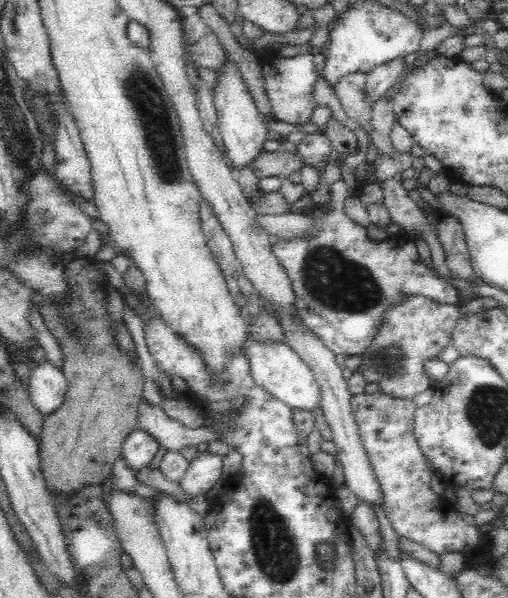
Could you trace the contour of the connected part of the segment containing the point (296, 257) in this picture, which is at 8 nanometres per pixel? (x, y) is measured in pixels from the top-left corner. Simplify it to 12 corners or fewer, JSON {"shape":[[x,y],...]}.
{"shape":[[330,184],[315,236],[279,239],[297,317],[362,355],[410,296],[457,288],[412,239],[370,241]]}

